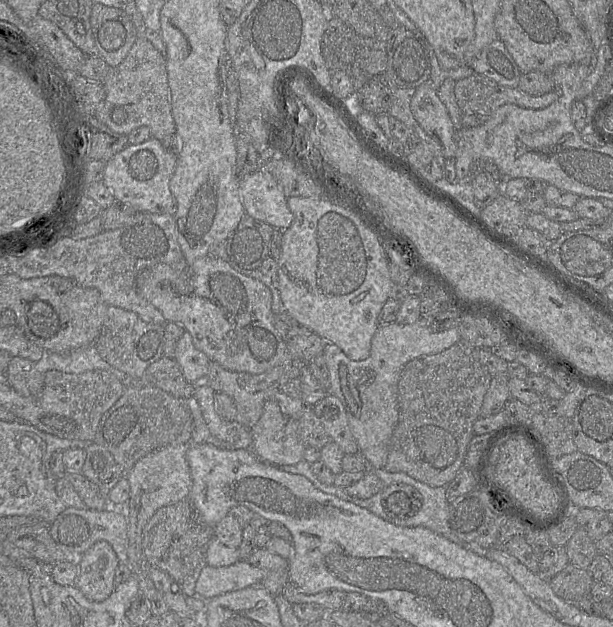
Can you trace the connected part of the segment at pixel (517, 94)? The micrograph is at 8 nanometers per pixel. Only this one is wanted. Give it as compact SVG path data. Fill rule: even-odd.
M472 74L457 80L454 95L462 114L485 114L491 116L500 106L514 104L526 109L544 109L558 99L556 91L543 95L529 95L520 89L506 87Z

